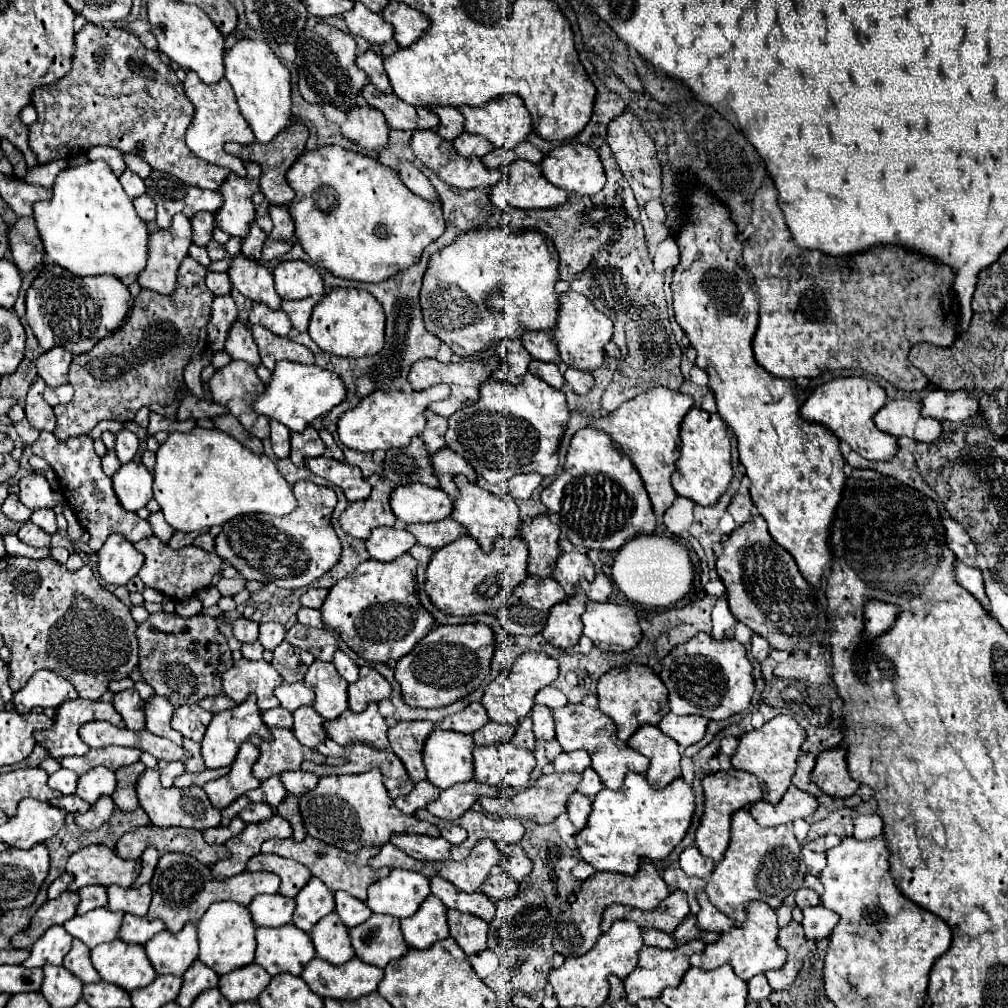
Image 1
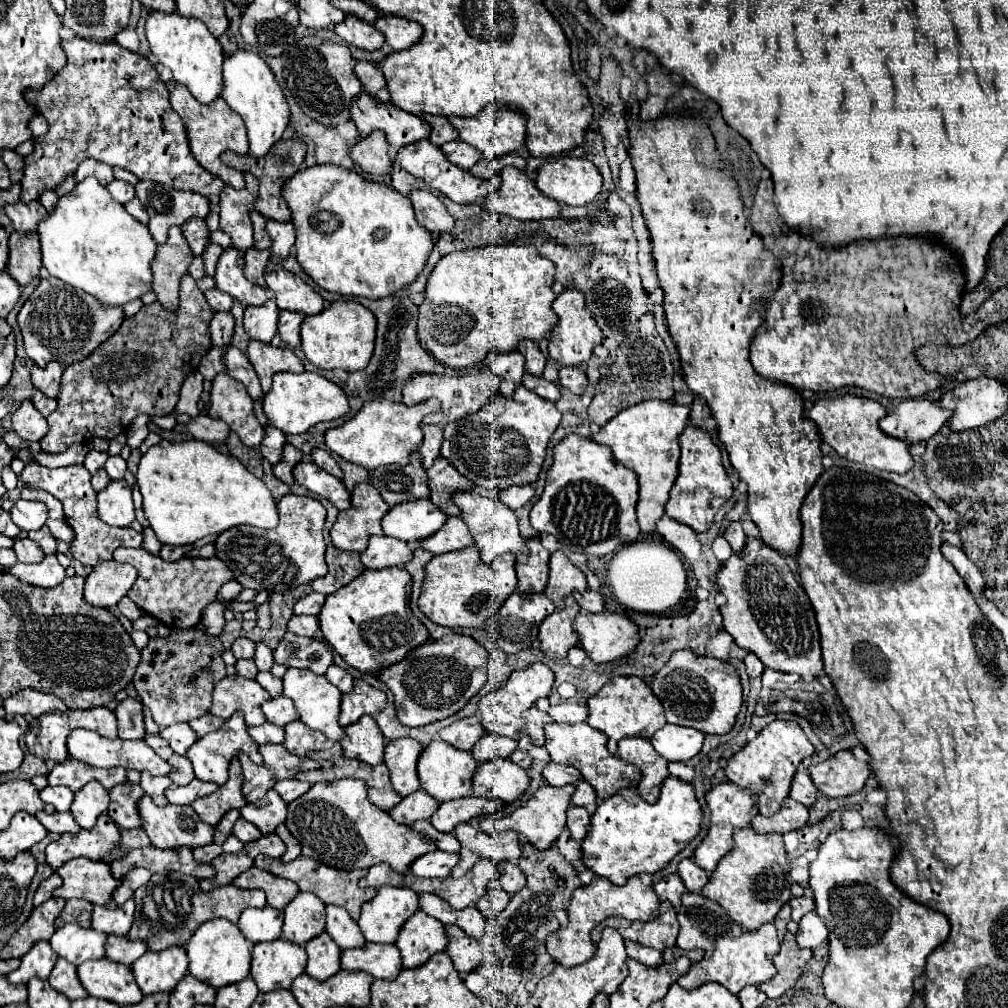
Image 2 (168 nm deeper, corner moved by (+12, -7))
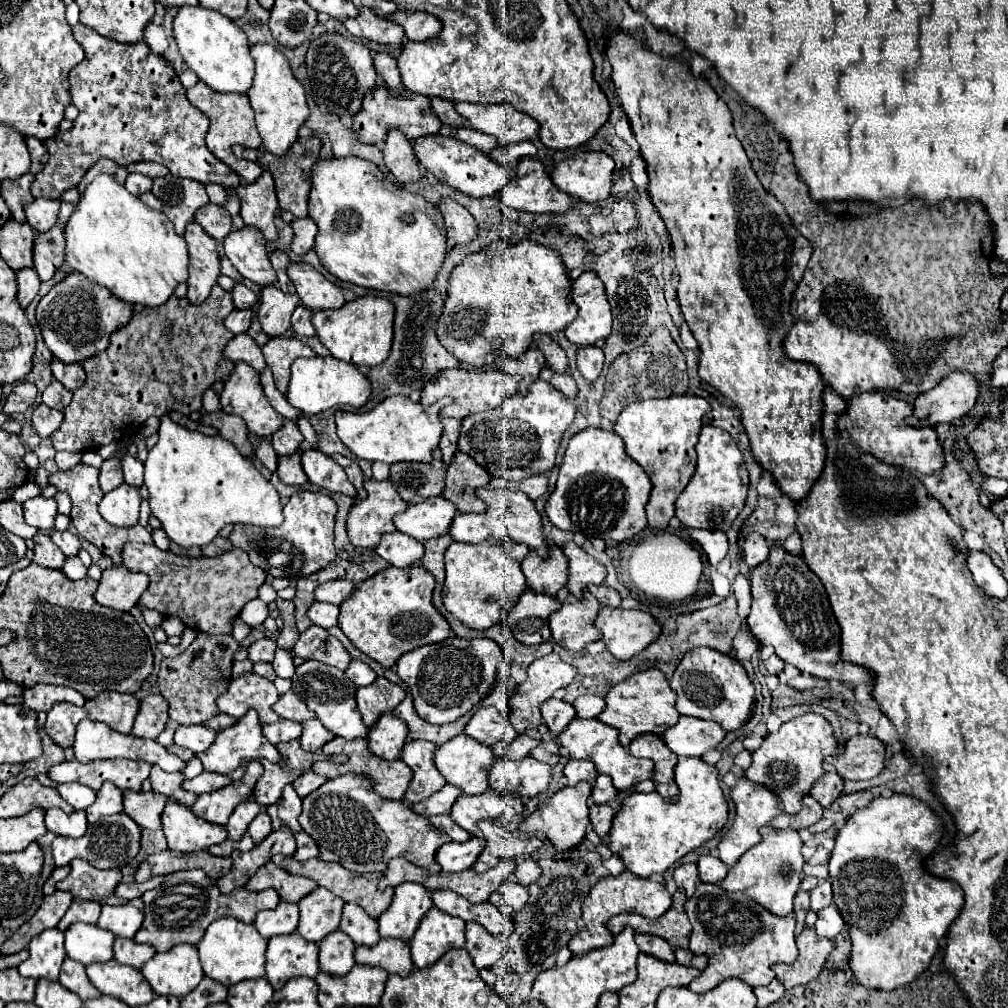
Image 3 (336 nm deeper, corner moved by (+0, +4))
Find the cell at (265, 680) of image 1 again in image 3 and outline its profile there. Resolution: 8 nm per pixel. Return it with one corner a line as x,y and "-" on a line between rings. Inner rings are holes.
244,673
230,681
224,695
218,697
218,709
236,719
244,717
248,709
256,709
262,723
278,721
272,705
278,701
280,693
274,683
256,673

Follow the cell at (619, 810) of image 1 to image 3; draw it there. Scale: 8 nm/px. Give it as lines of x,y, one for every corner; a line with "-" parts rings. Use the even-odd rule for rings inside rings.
700,757
678,761
676,785
680,789
676,801
664,799
656,791
636,791
628,795
616,811
608,833
608,847
624,861
626,871
638,877
650,877
654,871
664,873
688,851
712,839
728,819
728,805
718,783
716,767
706,765

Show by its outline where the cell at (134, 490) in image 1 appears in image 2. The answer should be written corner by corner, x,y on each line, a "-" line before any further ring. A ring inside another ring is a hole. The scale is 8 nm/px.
126,480
110,482
98,492
98,514
108,526
130,526
134,522
132,490

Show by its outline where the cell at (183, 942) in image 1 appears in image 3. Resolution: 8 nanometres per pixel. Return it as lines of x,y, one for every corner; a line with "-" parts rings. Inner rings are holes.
180,943
146,961
142,975
148,979
156,995
176,995
180,999
202,981
204,971
200,967
198,949

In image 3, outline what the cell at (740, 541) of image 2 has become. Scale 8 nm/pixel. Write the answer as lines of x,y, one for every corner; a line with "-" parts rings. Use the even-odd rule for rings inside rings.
748,533
744,539
744,551
748,567
756,567
758,563
764,563
768,557
768,543
760,533

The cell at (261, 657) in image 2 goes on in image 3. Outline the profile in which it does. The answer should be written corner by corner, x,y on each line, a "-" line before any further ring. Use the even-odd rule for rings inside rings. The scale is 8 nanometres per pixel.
276,649
276,655
274,655
274,671
278,677
292,677
294,675
294,663
292,663
292,653
288,649

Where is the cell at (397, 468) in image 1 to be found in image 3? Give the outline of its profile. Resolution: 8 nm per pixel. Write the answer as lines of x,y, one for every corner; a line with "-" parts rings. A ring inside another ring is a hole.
432,459
430,463
394,463
390,465
390,481
400,493
400,497
414,505
428,497
442,495
444,491
446,465
442,459

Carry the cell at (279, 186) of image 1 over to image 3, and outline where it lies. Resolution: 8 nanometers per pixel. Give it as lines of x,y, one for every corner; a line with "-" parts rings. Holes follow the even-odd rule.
312,135
308,139
298,137
296,143
282,157
270,155
262,147
260,149
246,149
246,147
234,145
232,151
234,151
236,157
244,157
244,159
250,159
254,163
260,163
262,169
272,173
274,183
276,183
276,193
278,193
278,205
280,205
282,211
290,211
296,217
306,217
308,215
308,193
310,193
310,169
318,161
320,147
322,147
320,139

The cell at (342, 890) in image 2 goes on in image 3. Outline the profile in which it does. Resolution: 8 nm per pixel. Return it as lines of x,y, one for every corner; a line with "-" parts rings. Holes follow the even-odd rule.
274,855
272,861
288,871
288,873
296,873
296,875
302,875
302,877
308,877
312,881
316,881
318,885
326,887
328,891
332,891
334,895
338,895
340,899
348,901
348,903
356,903
360,905
372,919
378,919
378,915
390,905
392,901
392,895
394,895
394,889
392,887
386,887
384,891
380,891
376,885
378,885
378,877
376,873
356,873
356,871
350,871
346,867
342,867
340,863
330,863
330,861
322,861
318,857
314,859
308,859
308,861
298,861
294,857
286,857
286,855

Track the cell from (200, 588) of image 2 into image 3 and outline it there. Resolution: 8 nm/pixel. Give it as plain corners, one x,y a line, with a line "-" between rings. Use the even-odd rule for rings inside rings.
126,543
122,559
128,569
142,571
150,577
150,585
142,593
138,607
156,609
164,617
180,617
186,627
210,635
230,633
230,619
234,619
250,599
256,599
256,591
266,577
260,567
250,563
248,553
242,549
232,549
216,557
186,557
162,551
156,545

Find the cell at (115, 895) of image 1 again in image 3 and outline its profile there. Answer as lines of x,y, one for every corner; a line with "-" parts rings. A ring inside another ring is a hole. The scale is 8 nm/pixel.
132,899
126,905
104,905
98,925
110,929
116,937
134,937
144,919
142,899

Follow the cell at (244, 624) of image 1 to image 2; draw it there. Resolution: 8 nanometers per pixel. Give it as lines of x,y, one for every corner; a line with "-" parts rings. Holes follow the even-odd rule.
238,638
234,640
232,644
232,652
236,656
236,660
250,660
254,658
254,650
256,650
256,644
252,640
246,640
246,638

